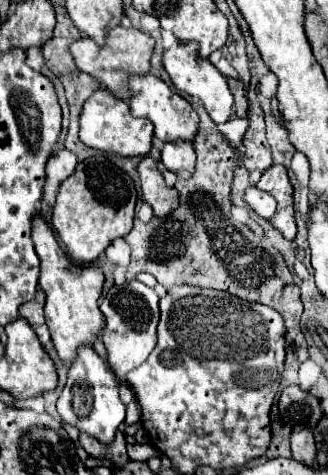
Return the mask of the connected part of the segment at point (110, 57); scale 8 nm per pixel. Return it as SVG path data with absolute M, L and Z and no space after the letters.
M115 27L113 31L109 31L107 35L107 43L103 47L99 47L93 39L83 37L79 41L75 41L71 45L71 53L75 59L75 65L93 75L101 87L107 87L109 91L113 91L119 99L129 101L131 99L131 89L129 89L129 77L131 75L145 75L149 73L149 59L155 47L155 39L139 29L125 29L125 27Z

